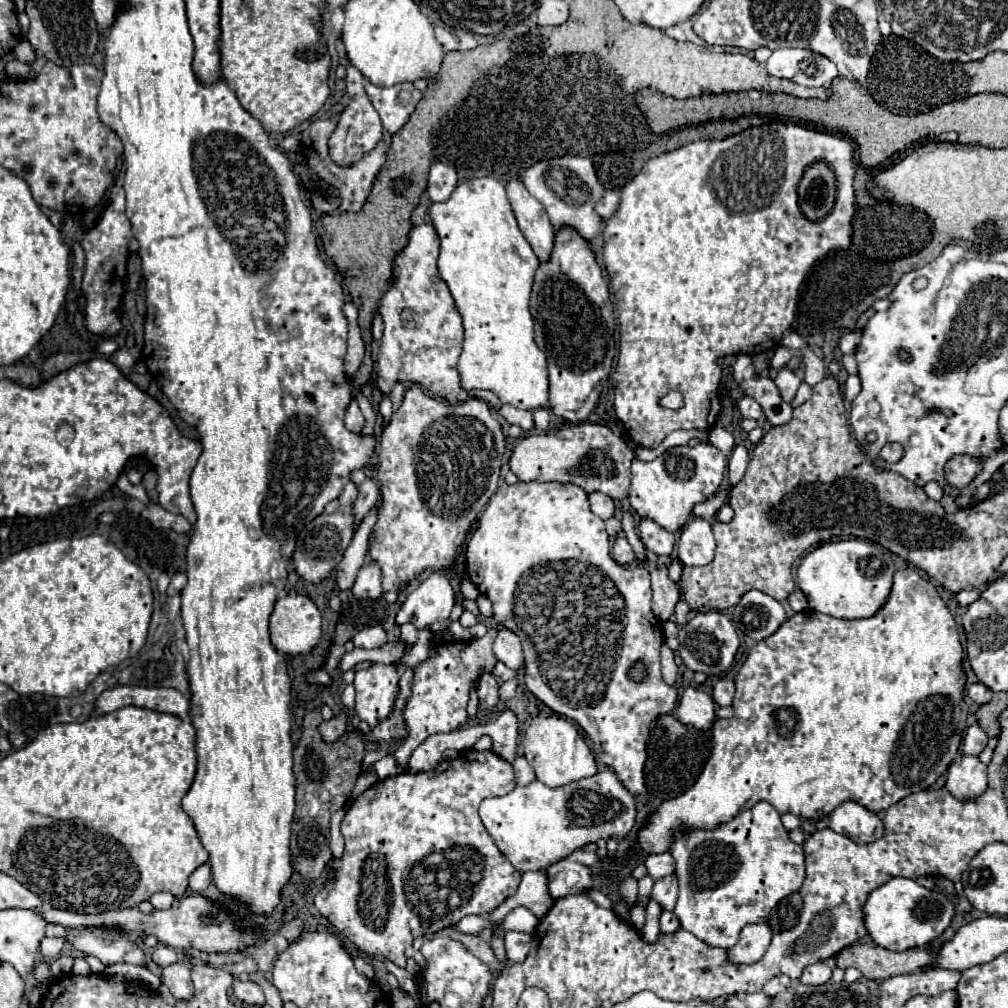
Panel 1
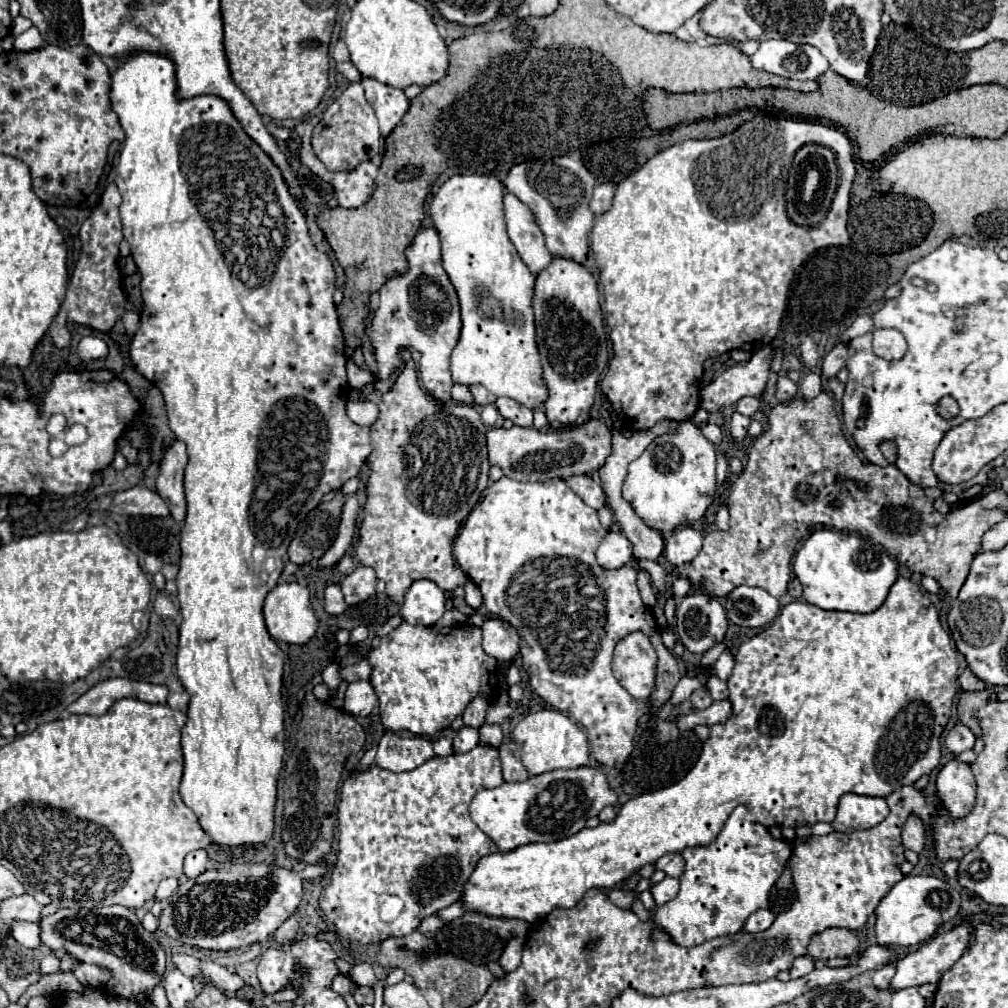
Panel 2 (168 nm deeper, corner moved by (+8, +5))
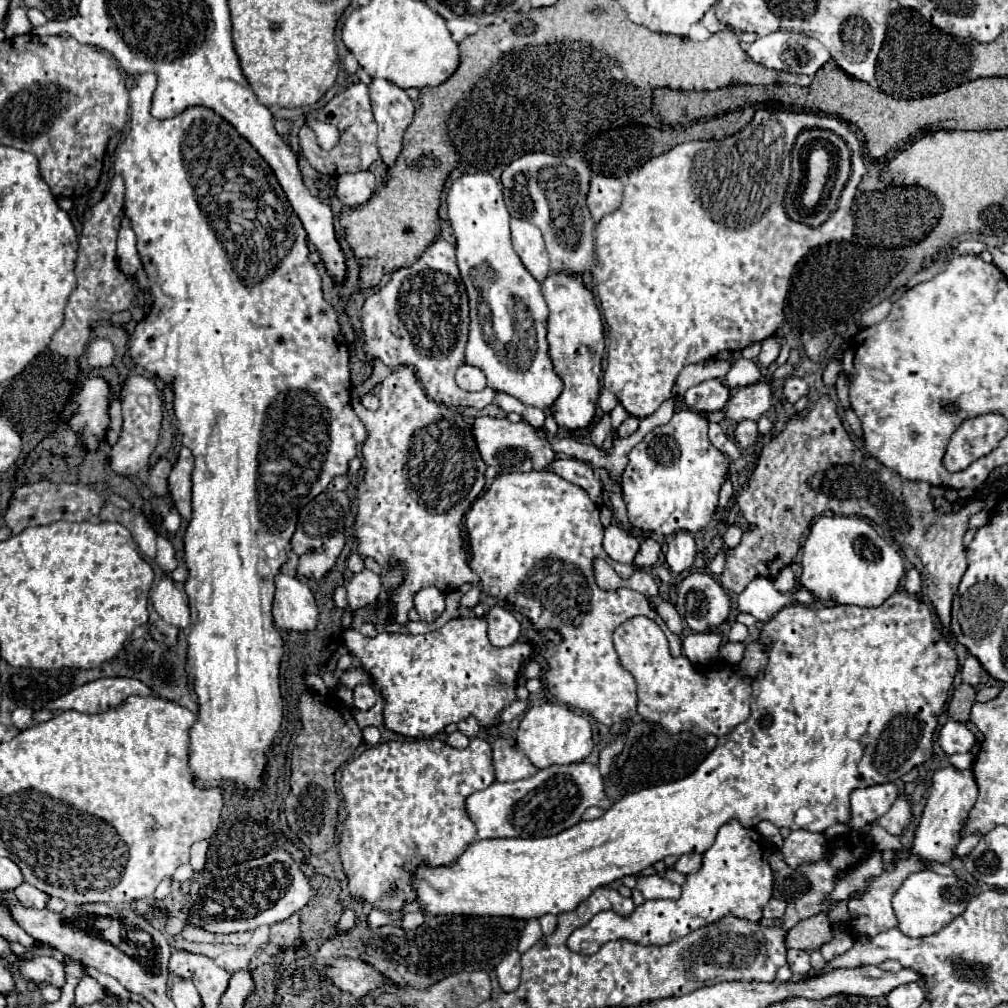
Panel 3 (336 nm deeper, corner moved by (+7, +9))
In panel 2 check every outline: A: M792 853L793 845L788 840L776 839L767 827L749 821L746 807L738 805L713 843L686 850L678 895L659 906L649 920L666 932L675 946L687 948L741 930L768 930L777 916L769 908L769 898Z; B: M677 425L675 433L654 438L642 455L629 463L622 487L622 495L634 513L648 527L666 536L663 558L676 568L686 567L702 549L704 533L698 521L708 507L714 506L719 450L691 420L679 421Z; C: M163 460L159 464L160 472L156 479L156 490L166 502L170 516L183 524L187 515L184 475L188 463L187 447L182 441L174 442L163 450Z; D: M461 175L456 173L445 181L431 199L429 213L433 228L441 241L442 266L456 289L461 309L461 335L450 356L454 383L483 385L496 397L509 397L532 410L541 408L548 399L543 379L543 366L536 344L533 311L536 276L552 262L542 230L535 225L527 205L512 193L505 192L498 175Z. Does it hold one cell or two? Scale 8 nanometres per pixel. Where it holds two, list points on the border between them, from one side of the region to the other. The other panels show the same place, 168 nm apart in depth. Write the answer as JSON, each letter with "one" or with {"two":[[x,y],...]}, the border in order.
{"A":{"two":[[768,908],[760,907],[754,911],[743,924],[743,929]]},"B":{"two":[[697,526],[682,525],[665,535]]},"C":"one","D":{"two":[[505,192],[503,194],[502,208],[507,236],[519,258],[535,276]]}}

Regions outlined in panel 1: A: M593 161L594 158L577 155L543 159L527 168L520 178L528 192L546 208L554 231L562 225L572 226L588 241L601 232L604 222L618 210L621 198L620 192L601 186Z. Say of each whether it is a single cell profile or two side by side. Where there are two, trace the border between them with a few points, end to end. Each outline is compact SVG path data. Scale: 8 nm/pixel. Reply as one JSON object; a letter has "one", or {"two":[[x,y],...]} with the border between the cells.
{"A":{"two":[[606,190],[593,207],[593,210],[604,221]]}}

